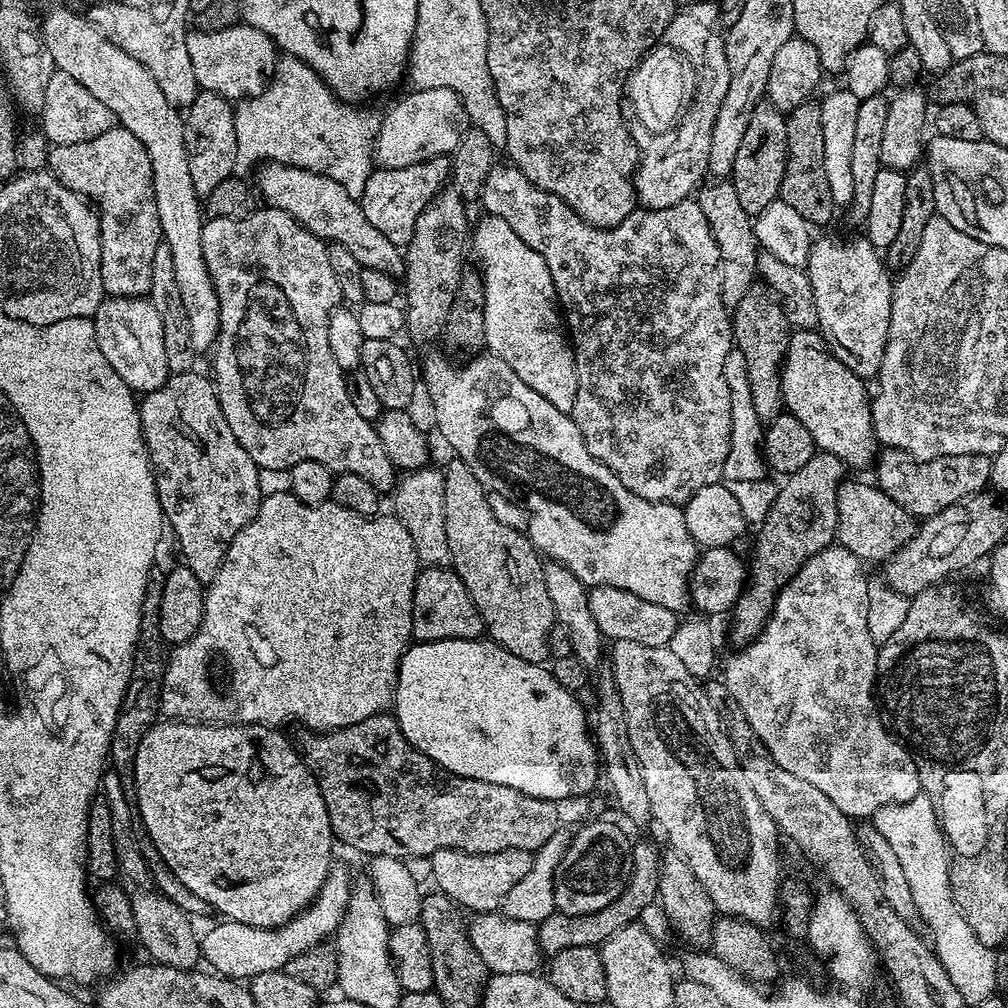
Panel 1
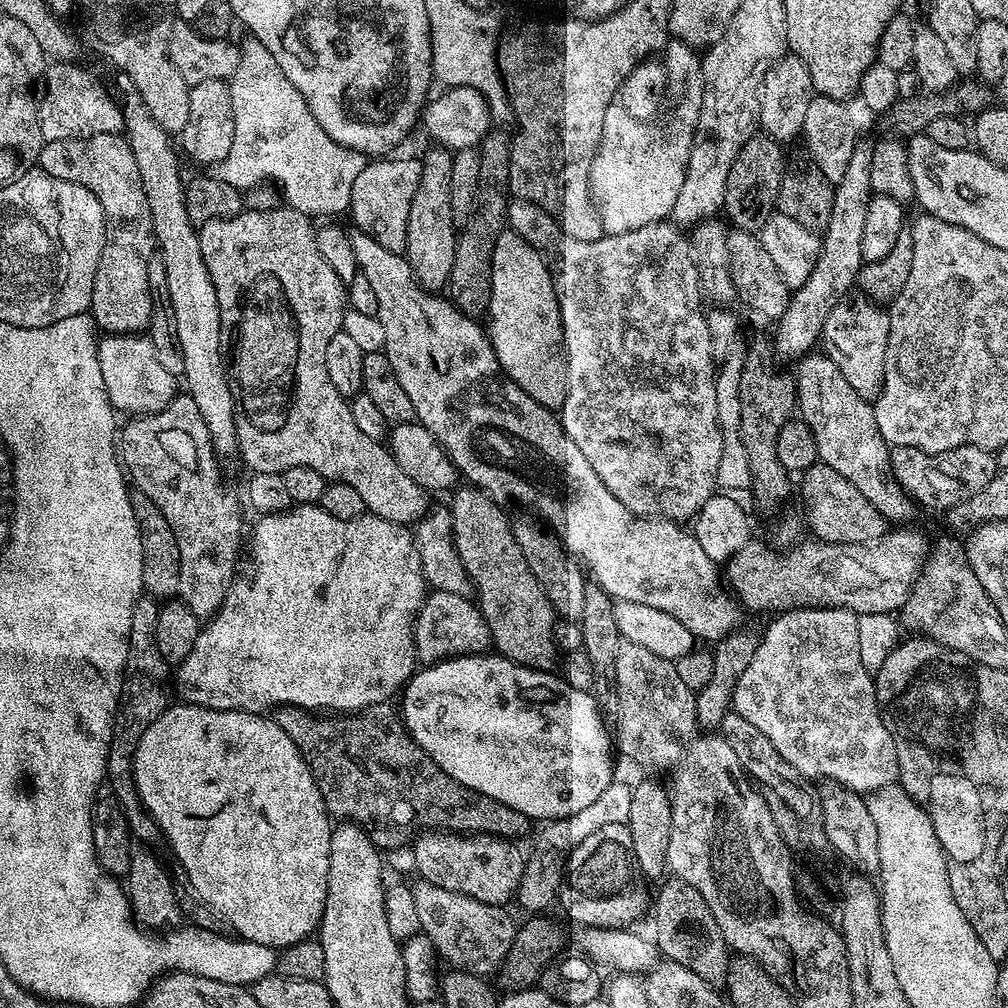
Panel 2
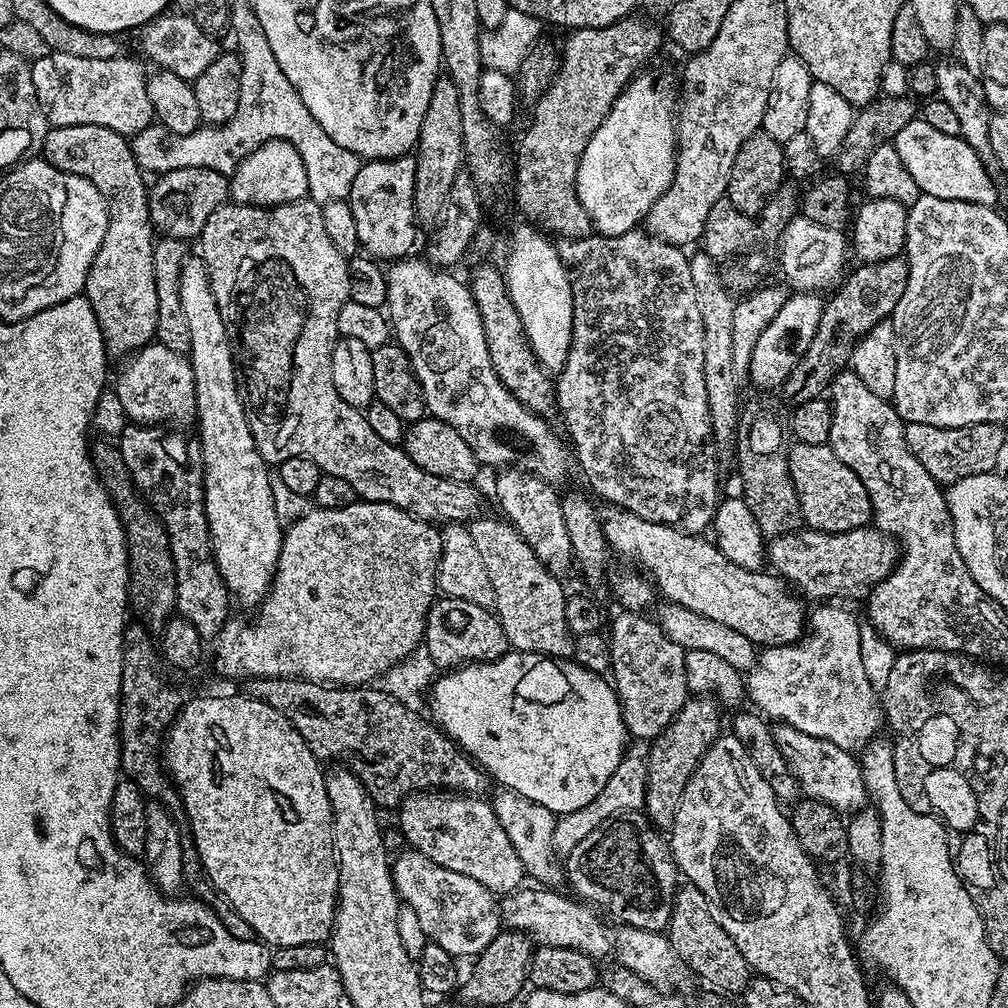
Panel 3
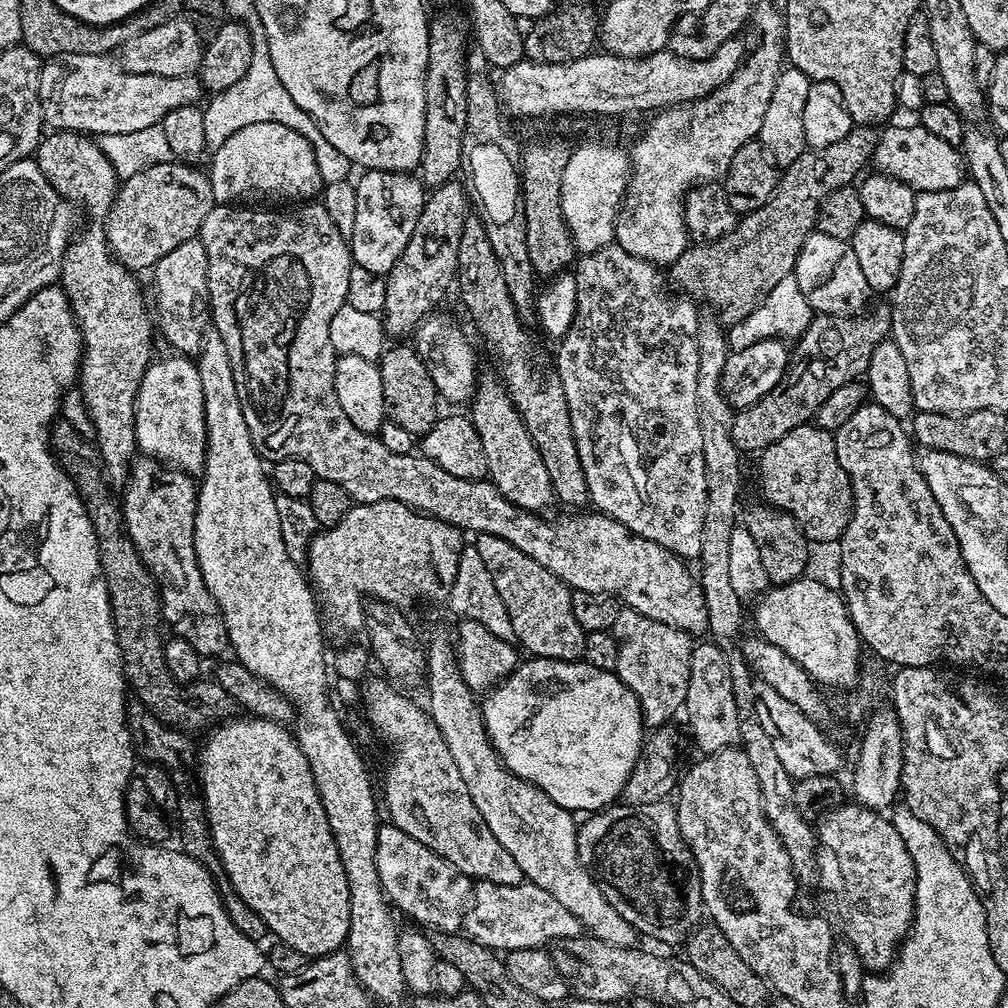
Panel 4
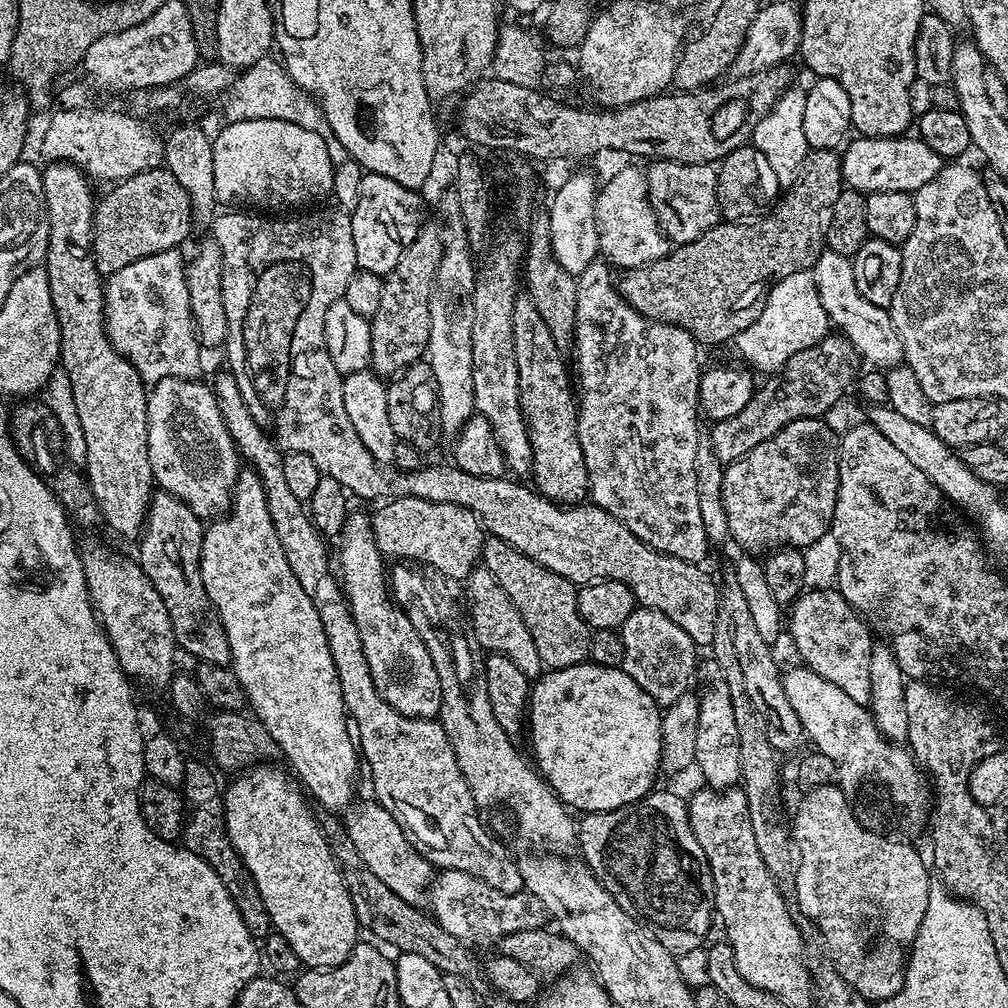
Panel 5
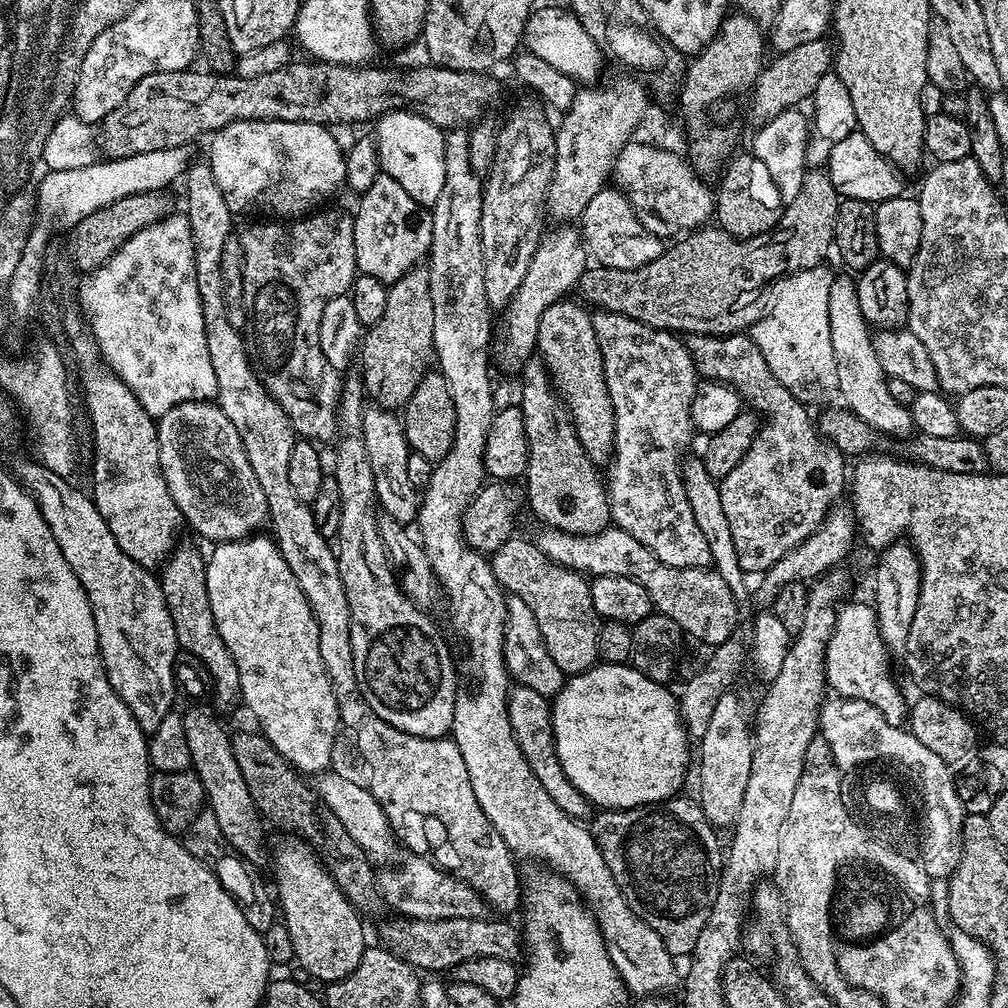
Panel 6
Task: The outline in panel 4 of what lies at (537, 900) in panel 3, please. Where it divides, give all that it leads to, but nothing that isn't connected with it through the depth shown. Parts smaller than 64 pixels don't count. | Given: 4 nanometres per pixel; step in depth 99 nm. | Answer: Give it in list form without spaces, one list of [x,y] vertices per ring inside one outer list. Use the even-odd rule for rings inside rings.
[[[489,880],[473,887],[470,907],[465,911],[463,931],[482,946],[507,954],[519,948],[544,948],[581,935],[582,925],[558,898],[546,894],[542,886],[523,883],[502,886]]]

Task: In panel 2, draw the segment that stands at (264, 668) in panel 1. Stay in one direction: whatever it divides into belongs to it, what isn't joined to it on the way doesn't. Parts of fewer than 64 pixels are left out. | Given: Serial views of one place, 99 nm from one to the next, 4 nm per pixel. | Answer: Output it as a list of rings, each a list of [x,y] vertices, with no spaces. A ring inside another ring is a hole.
[[[296,504],[289,507],[287,511],[276,510],[271,514],[264,514],[256,524],[256,533],[252,536],[252,560],[256,563],[256,573],[253,574],[252,580],[237,579],[228,592],[228,597],[222,602],[222,606],[216,612],[211,620],[203,625],[202,631],[198,634],[198,642],[194,642],[194,650],[185,660],[179,661],[177,670],[174,672],[174,688],[180,691],[179,699],[189,704],[201,704],[203,708],[238,708],[241,710],[264,710],[267,704],[298,704],[302,708],[324,708],[320,710],[331,710],[336,714],[351,714],[358,712],[362,708],[368,708],[371,704],[384,702],[389,699],[391,692],[399,693],[407,685],[417,663],[416,655],[416,615],[420,613],[420,607],[426,595],[426,581],[424,579],[424,563],[420,561],[420,545],[414,535],[411,527],[405,526],[399,520],[391,520],[385,516],[375,514],[363,514],[360,516],[350,517],[344,520],[342,517],[330,514],[324,508],[314,504]]]

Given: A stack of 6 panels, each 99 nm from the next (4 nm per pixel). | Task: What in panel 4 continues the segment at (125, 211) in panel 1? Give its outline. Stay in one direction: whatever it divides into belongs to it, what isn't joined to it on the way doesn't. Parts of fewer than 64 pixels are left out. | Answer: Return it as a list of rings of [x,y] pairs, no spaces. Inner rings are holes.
[[[49,131],[36,147],[34,159],[38,170],[42,170],[42,174],[46,174],[46,182],[50,182],[50,186],[54,186],[54,190],[58,190],[58,194],[65,200],[76,206],[81,204],[88,211],[89,218],[92,219],[85,226],[84,233],[81,236],[79,233],[64,251],[64,261],[58,283],[70,302],[76,325],[80,327],[82,355],[78,389],[85,400],[89,416],[93,420],[96,431],[94,443],[100,452],[100,460],[104,464],[104,471],[109,481],[113,485],[120,486],[127,481],[130,475],[130,465],[138,452],[136,446],[136,395],[145,370],[154,360],[154,355],[152,356],[154,316],[150,311],[149,301],[147,304],[143,294],[140,293],[140,284],[136,281],[139,280],[137,273],[113,256],[111,250],[108,249],[108,240],[104,237],[104,219],[116,197],[118,177],[110,158],[106,158],[106,154],[102,154],[99,143],[83,132]]]

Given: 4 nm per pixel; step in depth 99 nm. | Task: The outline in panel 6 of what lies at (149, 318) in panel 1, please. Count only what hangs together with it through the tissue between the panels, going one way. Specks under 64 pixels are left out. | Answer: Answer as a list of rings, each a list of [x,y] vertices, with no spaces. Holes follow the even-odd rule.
[[[206,400],[182,402],[159,417],[156,433],[162,474],[187,527],[189,524],[211,542],[242,540],[265,527],[266,496],[258,478],[254,478],[254,470],[250,470],[238,430],[222,414],[219,404]]]

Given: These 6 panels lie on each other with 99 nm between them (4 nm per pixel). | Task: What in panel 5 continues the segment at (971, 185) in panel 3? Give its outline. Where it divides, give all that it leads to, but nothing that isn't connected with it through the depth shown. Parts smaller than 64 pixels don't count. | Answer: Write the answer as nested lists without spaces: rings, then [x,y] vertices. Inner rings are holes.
[[[912,134],[902,136],[857,135],[847,141],[840,165],[845,185],[854,189],[855,192],[914,194],[922,186],[926,186],[926,182],[930,182],[930,178],[934,178],[940,173],[942,161],[934,150],[930,150],[930,146],[926,146],[926,142],[922,142]]]

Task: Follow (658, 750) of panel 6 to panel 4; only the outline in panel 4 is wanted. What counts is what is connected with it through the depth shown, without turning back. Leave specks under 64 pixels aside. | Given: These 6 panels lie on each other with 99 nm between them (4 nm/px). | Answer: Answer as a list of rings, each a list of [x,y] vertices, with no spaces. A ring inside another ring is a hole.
[[[521,659],[515,670],[483,697],[482,711],[490,742],[509,772],[538,786],[573,814],[591,814],[617,803],[646,743],[644,712],[636,695],[615,671],[595,669],[580,660]]]

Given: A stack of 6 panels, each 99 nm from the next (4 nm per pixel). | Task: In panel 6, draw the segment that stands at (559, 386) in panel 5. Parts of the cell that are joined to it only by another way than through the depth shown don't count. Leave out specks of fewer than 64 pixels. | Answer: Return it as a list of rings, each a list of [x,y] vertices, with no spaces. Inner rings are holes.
[[[529,358],[519,369],[520,401],[518,407],[524,419],[524,429],[528,439],[528,492],[526,488],[526,504],[532,507],[532,512],[546,528],[557,528],[566,534],[575,536],[593,536],[603,528],[609,527],[608,493],[605,481],[596,473],[597,465],[588,457],[586,450],[582,450],[582,442],[578,442],[578,434],[568,417],[568,410],[556,391],[548,368],[539,358]]]

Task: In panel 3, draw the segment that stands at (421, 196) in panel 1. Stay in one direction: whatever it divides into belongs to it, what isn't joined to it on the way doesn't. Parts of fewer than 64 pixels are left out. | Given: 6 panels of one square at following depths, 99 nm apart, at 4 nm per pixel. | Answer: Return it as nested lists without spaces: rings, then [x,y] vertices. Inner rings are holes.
[[[415,155],[396,156],[392,160],[370,160],[361,163],[354,186],[350,186],[348,205],[358,226],[360,248],[380,262],[403,260],[416,244],[416,211],[414,210]]]

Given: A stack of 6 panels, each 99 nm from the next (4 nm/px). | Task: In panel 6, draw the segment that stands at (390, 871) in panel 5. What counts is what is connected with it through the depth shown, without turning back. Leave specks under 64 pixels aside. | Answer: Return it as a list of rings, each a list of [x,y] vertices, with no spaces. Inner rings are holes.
[[[340,770],[319,773],[314,780],[316,793],[322,802],[326,802],[326,806],[330,806],[330,810],[334,810],[334,818],[338,818],[338,822],[342,822],[342,826],[346,826],[346,834],[350,834],[350,838],[354,838],[354,842],[358,842],[358,846],[362,846],[362,850],[373,865],[387,865],[389,863],[387,860],[396,852],[397,840],[388,815],[384,813],[382,806],[374,798],[371,787],[364,785],[363,788],[358,781],[351,780],[350,777],[343,776],[343,774],[344,772]]]

